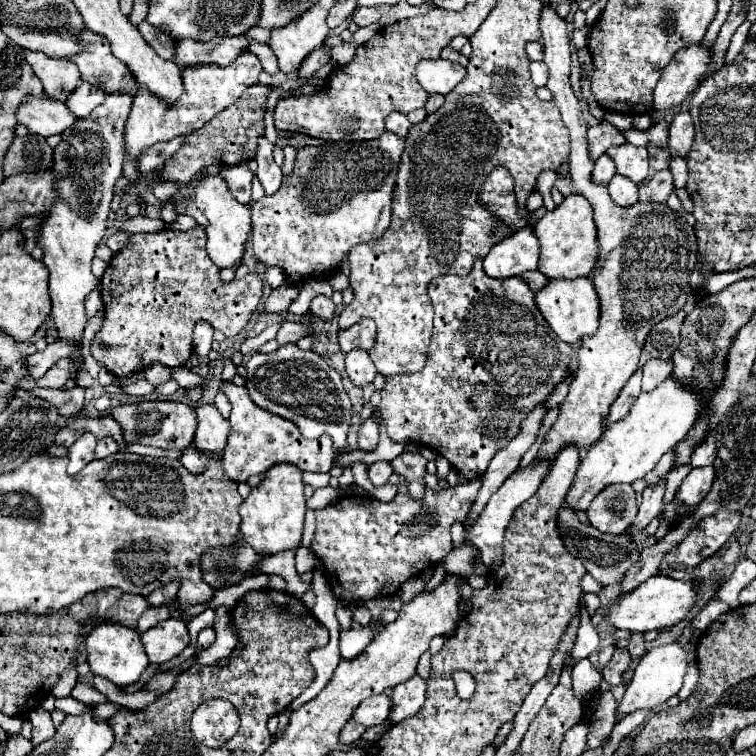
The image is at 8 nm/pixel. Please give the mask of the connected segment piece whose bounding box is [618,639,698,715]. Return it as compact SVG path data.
M696 639L692 641L692 651L686 655L686 651L678 645L660 645L660 647L652 647L638 663L636 671L632 677L632 683L628 685L622 701L618 703L618 715L628 715L636 709L656 709L662 703L666 703L668 697L676 695L678 689L682 687L682 679L686 675L686 667L690 663L696 663Z

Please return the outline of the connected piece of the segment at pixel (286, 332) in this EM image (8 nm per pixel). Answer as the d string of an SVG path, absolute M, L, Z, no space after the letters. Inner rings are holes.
M286 321L282 323L278 335L276 335L276 341L280 345L286 345L286 343L296 343L300 341L302 337L306 337L310 331L310 325L304 325L300 321Z

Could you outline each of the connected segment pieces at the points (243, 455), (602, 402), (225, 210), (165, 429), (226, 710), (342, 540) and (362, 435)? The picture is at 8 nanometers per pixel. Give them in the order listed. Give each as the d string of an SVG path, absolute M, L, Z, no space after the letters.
M222 381L220 389L226 393L226 397L232 403L232 413L230 413L232 433L228 437L228 445L222 459L224 471L232 481L236 483L246 481L250 475L260 475L268 471L274 463L284 463L284 461L298 465L302 471L328 473L334 467L332 439L328 439L328 435L322 435L320 439L304 439L296 425L292 425L282 417L272 415L270 411L256 407L244 385L240 387L230 381Z
M550 3L542 7L540 31L542 31L542 45L544 45L544 63L550 69L550 79L548 79L546 87L552 91L554 103L562 113L562 121L570 131L570 145L572 145L570 177L572 177L578 193L584 195L592 203L594 221L598 227L598 243L600 243L600 259L598 259L596 269L594 269L594 287L596 287L596 293L600 299L600 325L598 325L594 335L586 335L582 339L582 347L578 351L578 371L570 383L570 389L568 389L564 403L560 405L558 419L544 435L544 443L534 457L534 461L550 461L552 463L564 447L574 445L574 447L582 449L582 447L596 443L596 439L602 435L604 419L610 413L610 405L616 401L616 397L622 391L622 387L626 385L626 381L638 369L638 359L640 359L640 351L642 351L646 335L650 333L650 329L656 323L660 323L662 319L680 311L684 307L688 295L692 293L690 275L692 275L694 265L696 265L698 247L696 247L694 227L686 221L686 217L682 213L670 209L664 203L638 201L636 205L630 205L630 207L618 207L610 199L606 187L596 185L592 181L594 161L588 155L588 139L586 139L588 127L586 127L586 121L584 121L584 115L580 109L580 101L576 99L576 95L570 87L570 55L572 53L570 53L570 39L568 39L568 23L558 17L558 13L554 11L554 7Z
M156 175L150 181L150 189L154 193L156 199L160 199L162 203L174 199L174 209L178 209L178 213L186 213L190 217L196 219L198 225L206 227L208 233L208 255L210 259L220 267L232 267L238 265L244 253L244 241L248 239L250 233L250 211L246 205L238 203L234 199L234 195L230 193L226 181L220 175L198 175L196 179L192 179L192 183L176 183L176 181L164 181L160 179L160 175Z
M142 401L136 405L120 405L112 411L112 417L120 423L124 439L128 443L142 443L162 449L184 449L192 445L194 431L198 425L194 409L186 403L176 401Z
M215 698L204 702L193 713L190 729L192 735L206 747L222 747L236 735L240 717L226 699Z
M474 479L438 491L426 487L424 495L414 499L406 483L400 481L398 493L390 503L356 495L340 497L332 505L318 509L316 533L310 549L320 557L334 595L350 603L396 595L404 581L434 567L452 551L452 523L464 521L468 507L476 501L478 489L480 479Z
M368 419L360 425L360 433L358 433L358 447L360 451L374 451L378 445L378 425Z

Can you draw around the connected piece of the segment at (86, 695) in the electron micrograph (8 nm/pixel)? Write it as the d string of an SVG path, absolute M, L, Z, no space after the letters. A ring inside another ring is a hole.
M82 681L76 683L76 687L72 689L70 695L72 695L76 701L88 703L88 705L98 705L98 703L102 703L102 699L104 699L104 695L102 695L100 691L96 691L92 685L82 683Z

